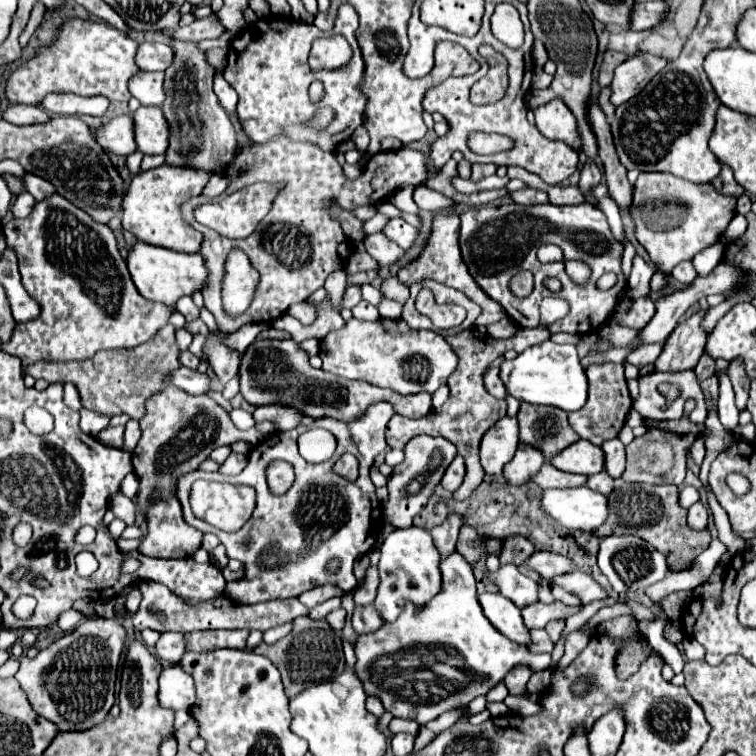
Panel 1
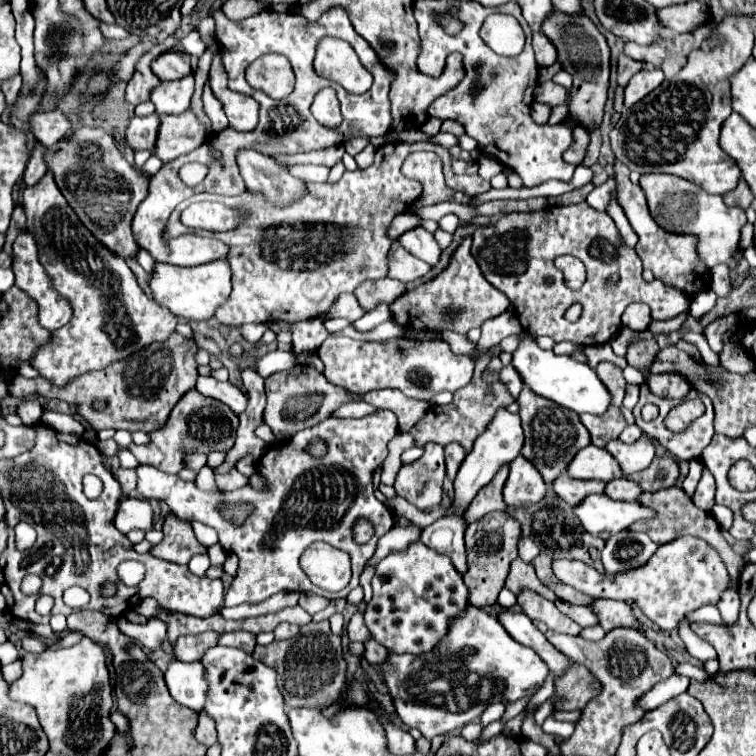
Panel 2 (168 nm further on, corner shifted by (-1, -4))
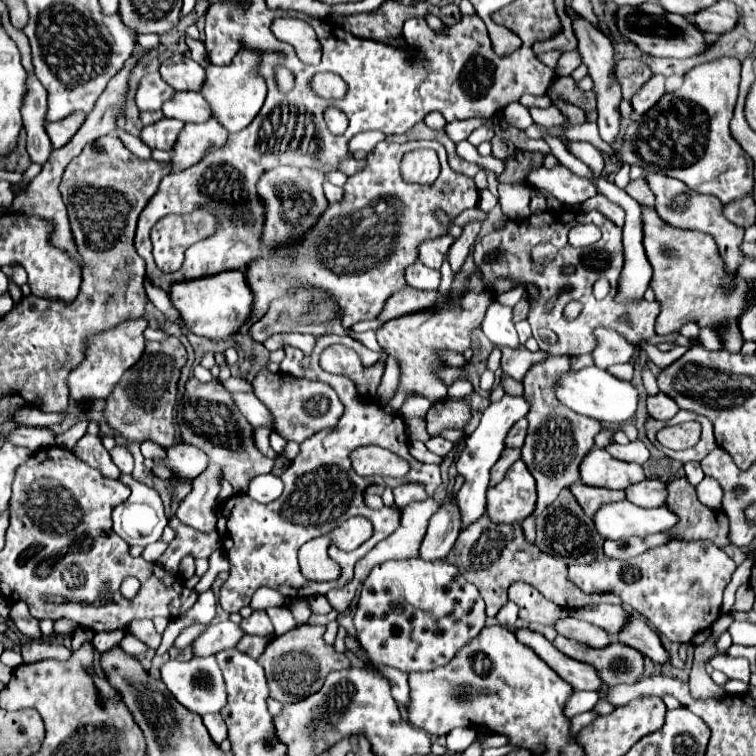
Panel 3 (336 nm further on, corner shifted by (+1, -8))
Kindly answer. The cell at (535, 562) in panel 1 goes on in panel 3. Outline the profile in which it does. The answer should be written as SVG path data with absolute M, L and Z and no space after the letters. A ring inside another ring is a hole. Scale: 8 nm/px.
M671 541L669 545L649 549L627 561L603 559L601 563L593 561L591 565L571 565L569 579L585 593L619 595L623 605L641 613L661 635L665 635L667 639L677 641L677 643L687 643L693 639L693 635L709 629L721 615L723 591L729 585L735 569L737 569L737 565L731 561L731 557L727 557L723 553L723 549L719 549L717 545L713 545L709 541Z

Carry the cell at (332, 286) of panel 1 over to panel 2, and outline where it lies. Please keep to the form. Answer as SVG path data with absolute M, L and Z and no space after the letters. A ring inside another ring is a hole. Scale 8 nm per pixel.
M347 293L347 295L339 295L339 299L335 299L333 307L327 309L327 313L323 313L323 317L319 317L319 319L327 321L327 319L335 319L335 317L345 317L353 323L353 321L361 318L364 313L359 303L357 303L355 295Z

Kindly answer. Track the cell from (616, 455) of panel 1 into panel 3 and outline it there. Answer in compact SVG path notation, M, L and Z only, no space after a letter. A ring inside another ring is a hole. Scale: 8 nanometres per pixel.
M633 441L633 443L627 443L627 445L609 443L605 449L619 461L629 461L629 463L633 461L633 463L643 465L649 459L649 451L641 441Z

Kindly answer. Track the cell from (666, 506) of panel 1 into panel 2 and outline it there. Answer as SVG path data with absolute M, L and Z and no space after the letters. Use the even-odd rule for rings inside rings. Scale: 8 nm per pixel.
M669 487L669 489L661 489L661 491L655 491L655 493L643 493L639 499L639 503L643 503L645 507L651 507L657 517L655 519L649 519L649 521L639 521L639 523L633 523L629 527L629 531L641 531L641 533L647 533L651 535L651 539L657 543L657 545L665 545L665 543L671 543L673 539L677 537L683 537L683 535L693 535L693 537L699 537L699 539L705 539L707 543L711 543L711 547L715 547L715 551L719 551L719 557L723 559L723 565L727 567L729 575L733 579L739 579L741 575L741 569L743 569L743 557L737 555L729 543L721 537L721 527L717 525L717 521L713 519L713 515L697 509L693 505L693 501L685 495L683 489L679 487Z

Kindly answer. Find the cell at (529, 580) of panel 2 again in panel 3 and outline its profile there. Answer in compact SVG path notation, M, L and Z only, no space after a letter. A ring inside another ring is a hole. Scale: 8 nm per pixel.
M513 583L509 589L509 597L519 607L519 619L525 623L553 625L557 623L557 619L569 617L565 609L545 599L541 593L537 593L527 583Z

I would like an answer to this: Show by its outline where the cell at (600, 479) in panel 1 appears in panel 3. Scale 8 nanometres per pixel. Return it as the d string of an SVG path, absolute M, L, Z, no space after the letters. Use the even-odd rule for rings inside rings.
M645 479L625 489L625 493L627 499L639 507L663 507L667 501L667 483L661 479Z

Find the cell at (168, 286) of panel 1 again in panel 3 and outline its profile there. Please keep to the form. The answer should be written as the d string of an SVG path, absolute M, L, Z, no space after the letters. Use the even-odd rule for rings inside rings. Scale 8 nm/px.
M223 271L203 279L173 283L171 301L181 313L183 325L191 329L195 335L225 341L229 337L235 337L241 329L241 323L247 321L253 303L253 291L249 291L243 271Z

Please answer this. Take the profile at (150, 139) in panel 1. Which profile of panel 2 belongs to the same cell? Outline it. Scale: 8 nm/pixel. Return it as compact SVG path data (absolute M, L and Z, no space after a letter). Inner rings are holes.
M191 111L183 115L159 115L159 131L155 141L155 155L167 163L199 147L205 141L205 131Z

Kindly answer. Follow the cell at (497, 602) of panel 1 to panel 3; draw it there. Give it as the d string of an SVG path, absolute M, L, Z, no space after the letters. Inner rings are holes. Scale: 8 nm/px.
M519 629L515 635L521 643L529 645L553 671L557 671L557 675L561 679L565 679L569 685L573 685L573 689L577 689L577 691L599 691L601 689L603 681L593 665L567 657L543 635L533 633L529 629Z

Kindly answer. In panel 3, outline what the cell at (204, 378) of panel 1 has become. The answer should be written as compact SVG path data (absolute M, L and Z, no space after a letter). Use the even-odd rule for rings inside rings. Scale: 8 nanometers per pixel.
M233 393L233 399L239 407L239 411L249 419L255 427L269 427L273 431L273 415L269 415L269 409L251 393Z

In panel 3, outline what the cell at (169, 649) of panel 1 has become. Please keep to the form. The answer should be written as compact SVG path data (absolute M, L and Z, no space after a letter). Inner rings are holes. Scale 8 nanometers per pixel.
M221 621L221 623L213 623L209 625L209 629L205 629L193 643L193 651L195 655L215 655L223 649L231 649L239 643L239 639L243 637L243 629L233 623L233 621Z

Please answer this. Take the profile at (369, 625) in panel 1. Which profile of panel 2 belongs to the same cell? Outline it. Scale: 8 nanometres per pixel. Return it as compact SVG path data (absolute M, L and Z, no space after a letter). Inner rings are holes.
M369 639L365 643L365 653L363 657L371 663L371 665L381 665L383 661L387 661L387 649L381 643L375 643L375 639Z

